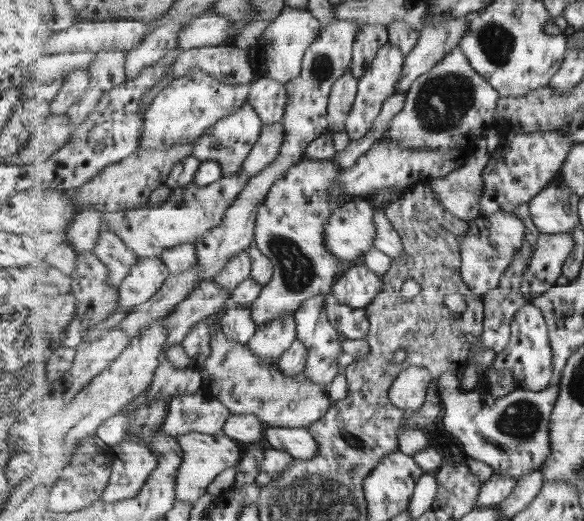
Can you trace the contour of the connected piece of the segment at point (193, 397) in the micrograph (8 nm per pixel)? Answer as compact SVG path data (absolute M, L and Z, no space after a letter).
M201 388L198 392L184 393L172 398L161 433L179 437L194 430L204 434L222 435L232 414L234 413L220 400Z

